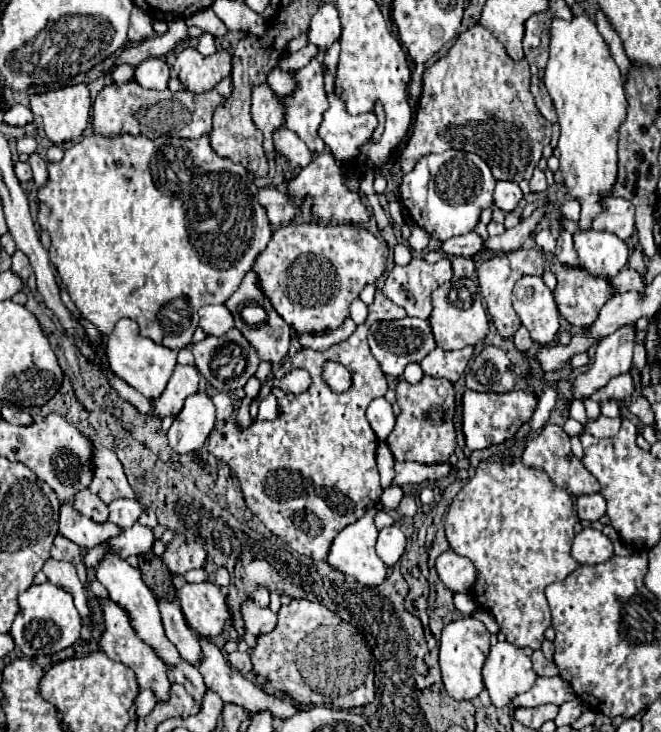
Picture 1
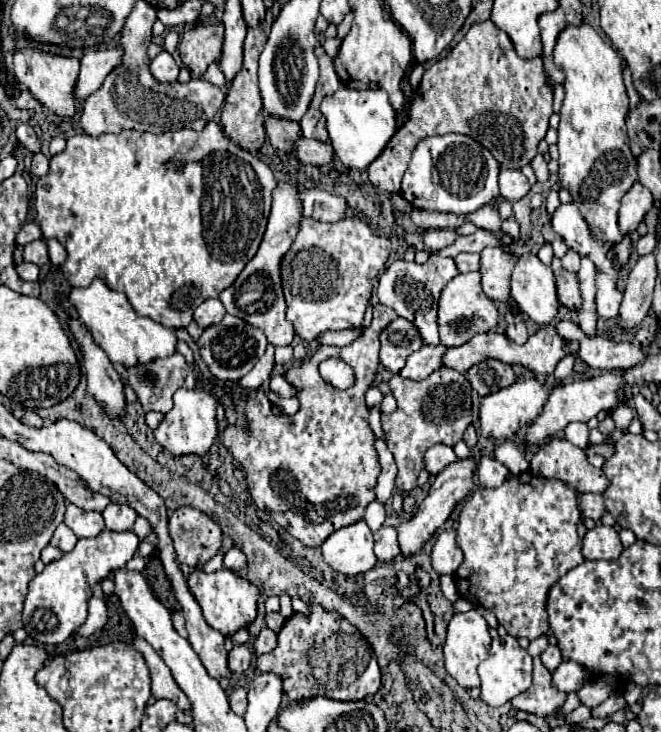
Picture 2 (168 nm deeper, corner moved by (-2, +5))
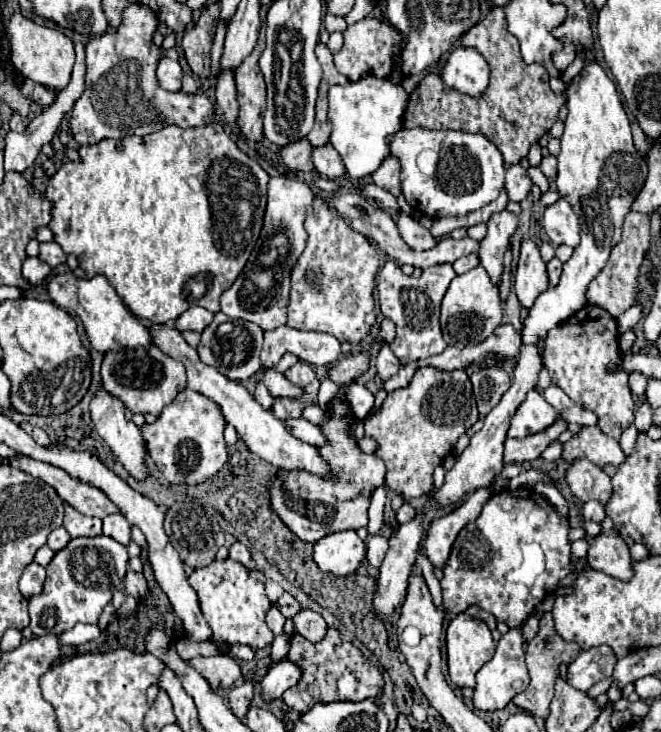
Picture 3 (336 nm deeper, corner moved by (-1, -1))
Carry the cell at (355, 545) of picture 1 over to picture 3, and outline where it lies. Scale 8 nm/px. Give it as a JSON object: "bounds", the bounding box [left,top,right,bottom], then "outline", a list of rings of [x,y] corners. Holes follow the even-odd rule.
{"bounds":[312,530,366,576],"outline":[[[354,530],[336,532],[314,544],[312,558],[322,572],[348,576],[354,574],[366,560],[366,544]]]}

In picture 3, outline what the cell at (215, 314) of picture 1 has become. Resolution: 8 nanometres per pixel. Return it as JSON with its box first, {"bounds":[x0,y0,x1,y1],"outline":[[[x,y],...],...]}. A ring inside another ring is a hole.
{"bounds":[176,306,214,332],"outline":[[[194,306],[190,310],[186,310],[178,320],[176,320],[176,326],[180,332],[186,332],[186,330],[194,330],[194,332],[202,332],[210,322],[214,320],[214,314],[202,306]]]}

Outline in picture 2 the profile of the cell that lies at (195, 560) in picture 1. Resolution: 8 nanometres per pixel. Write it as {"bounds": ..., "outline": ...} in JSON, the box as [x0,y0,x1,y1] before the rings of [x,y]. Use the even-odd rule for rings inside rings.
{"bounds":[169,506,223,568],"outline":[[[181,506],[179,510],[175,510],[169,518],[169,534],[175,542],[175,552],[177,558],[183,566],[195,568],[199,564],[205,564],[207,560],[211,560],[215,556],[215,552],[221,548],[221,540],[223,540],[223,532],[221,528],[201,510],[195,510],[191,506]]]}

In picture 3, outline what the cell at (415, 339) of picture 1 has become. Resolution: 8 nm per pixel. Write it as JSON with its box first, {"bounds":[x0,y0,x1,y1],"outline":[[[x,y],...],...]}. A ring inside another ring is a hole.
{"bounds":[376,344,400,380],"outline":[[[384,344],[384,346],[380,348],[380,354],[378,354],[378,358],[376,358],[376,368],[378,368],[378,376],[380,376],[382,380],[388,380],[390,376],[394,376],[394,374],[398,372],[400,360],[398,360],[396,354],[392,352],[390,344]]]}

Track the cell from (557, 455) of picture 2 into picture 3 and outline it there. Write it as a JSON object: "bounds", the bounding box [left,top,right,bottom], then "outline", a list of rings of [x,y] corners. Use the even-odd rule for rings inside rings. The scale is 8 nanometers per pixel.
{"bounds":[564,458,610,504],"outline":[[[576,458],[570,462],[564,470],[564,480],[572,488],[572,494],[582,502],[598,500],[600,504],[606,504],[606,500],[610,500],[610,478],[586,458]]]}

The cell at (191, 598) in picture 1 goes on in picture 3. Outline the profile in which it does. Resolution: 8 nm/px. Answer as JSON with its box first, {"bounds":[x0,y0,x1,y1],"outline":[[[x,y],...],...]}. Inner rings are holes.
{"bounds":[188,558,274,650],"outline":[[[226,558],[226,560],[214,560],[210,566],[194,570],[188,578],[188,584],[196,590],[202,614],[208,622],[208,626],[214,632],[214,642],[224,644],[246,644],[252,650],[264,648],[274,640],[274,634],[268,630],[264,618],[270,610],[270,600],[264,594],[264,584],[260,580],[250,578],[248,570]]]}

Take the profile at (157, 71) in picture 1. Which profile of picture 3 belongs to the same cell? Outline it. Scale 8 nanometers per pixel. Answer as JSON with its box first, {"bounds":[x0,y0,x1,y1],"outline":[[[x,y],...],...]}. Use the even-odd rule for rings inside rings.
{"bounds":[158,56,182,92],"outline":[[[166,56],[160,58],[158,64],[158,82],[164,90],[168,92],[178,92],[180,90],[180,80],[182,80],[182,68],[176,60],[170,60]]]}

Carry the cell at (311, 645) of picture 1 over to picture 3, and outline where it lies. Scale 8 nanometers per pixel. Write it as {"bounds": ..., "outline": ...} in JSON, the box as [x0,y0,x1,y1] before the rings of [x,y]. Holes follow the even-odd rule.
{"bounds":[282,618,384,714],"outline":[[[288,618],[284,624],[284,634],[292,636],[290,638],[290,652],[288,658],[298,664],[302,670],[302,676],[298,684],[290,690],[284,692],[282,700],[286,702],[288,708],[294,712],[302,714],[308,712],[316,702],[338,702],[338,700],[350,700],[350,702],[360,702],[366,698],[376,698],[382,694],[384,680],[380,670],[352,644],[352,642],[342,642],[340,632],[336,628],[328,628],[326,636],[322,642],[310,642],[300,634],[294,634],[294,624]]]}

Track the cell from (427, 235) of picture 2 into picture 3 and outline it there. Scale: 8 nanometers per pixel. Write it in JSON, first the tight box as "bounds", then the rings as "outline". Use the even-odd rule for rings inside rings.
{"bounds":[398,212,438,250],"outline":[[[400,212],[398,228],[400,228],[402,240],[410,248],[414,248],[414,250],[430,250],[430,248],[434,248],[438,244],[438,240],[430,234],[430,230],[426,230],[424,226],[420,226],[414,218],[410,218],[404,212]]]}

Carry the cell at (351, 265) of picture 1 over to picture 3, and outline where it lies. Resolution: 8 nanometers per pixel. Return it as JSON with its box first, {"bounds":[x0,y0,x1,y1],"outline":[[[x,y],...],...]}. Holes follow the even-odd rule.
{"bounds":[288,198,380,344],"outline":[[[316,198],[308,218],[306,218],[306,232],[308,232],[308,242],[298,258],[296,266],[292,268],[292,288],[290,288],[290,304],[288,304],[288,326],[298,328],[298,330],[314,330],[314,332],[328,332],[336,336],[340,342],[352,342],[358,344],[362,338],[368,336],[370,328],[376,322],[374,316],[374,278],[380,266],[378,252],[376,248],[364,238],[362,234],[354,232],[342,218],[338,218],[322,198]]]}

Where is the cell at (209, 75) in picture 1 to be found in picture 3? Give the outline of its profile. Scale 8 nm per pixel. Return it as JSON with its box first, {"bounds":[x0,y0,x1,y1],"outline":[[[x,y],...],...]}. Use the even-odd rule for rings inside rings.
{"bounds":[182,4,220,78],"outline":[[[210,4],[208,8],[204,8],[196,26],[188,30],[182,38],[184,58],[192,68],[192,72],[200,78],[208,78],[210,74],[210,48],[216,32],[218,14],[220,14],[218,4]]]}

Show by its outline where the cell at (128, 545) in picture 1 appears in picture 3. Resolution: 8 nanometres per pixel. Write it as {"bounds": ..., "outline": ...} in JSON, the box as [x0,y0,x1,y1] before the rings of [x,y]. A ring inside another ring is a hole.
{"bounds":[28,536,128,636],"outline":[[[94,536],[94,538],[72,538],[70,544],[66,548],[62,548],[62,552],[58,552],[52,562],[46,566],[46,582],[44,582],[44,590],[36,596],[32,596],[28,600],[28,614],[30,614],[30,630],[34,636],[46,636],[46,634],[62,634],[70,628],[74,628],[74,624],[82,622],[82,624],[96,624],[100,612],[104,610],[104,606],[112,600],[112,592],[114,588],[120,586],[124,574],[128,568],[128,548],[120,542],[116,542],[110,536]]]}

